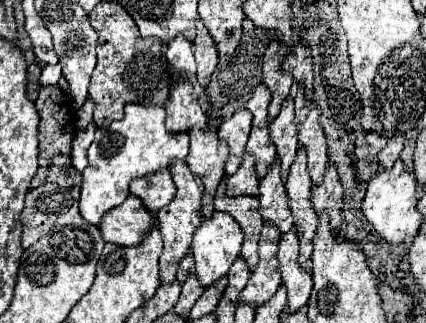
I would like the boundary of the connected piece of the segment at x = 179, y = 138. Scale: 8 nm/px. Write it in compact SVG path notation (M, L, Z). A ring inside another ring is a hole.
M133 104L125 106L125 116L107 128L95 130L95 140L89 146L89 166L83 170L81 216L89 224L99 224L103 214L125 202L129 196L129 182L153 174L161 168L169 168L173 158L185 160L189 150L189 134L169 134L165 128L163 106L153 104Z

